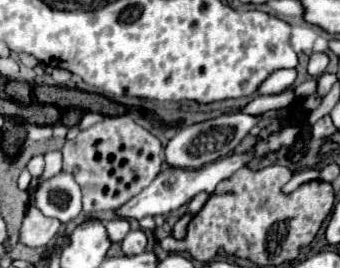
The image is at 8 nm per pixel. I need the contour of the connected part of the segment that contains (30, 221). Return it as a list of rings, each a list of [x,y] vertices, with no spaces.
[[[29,205],[25,219],[21,223],[21,235],[19,237],[21,237],[23,245],[41,249],[57,235],[59,227],[61,227],[61,223],[57,219],[49,219],[39,209]]]

